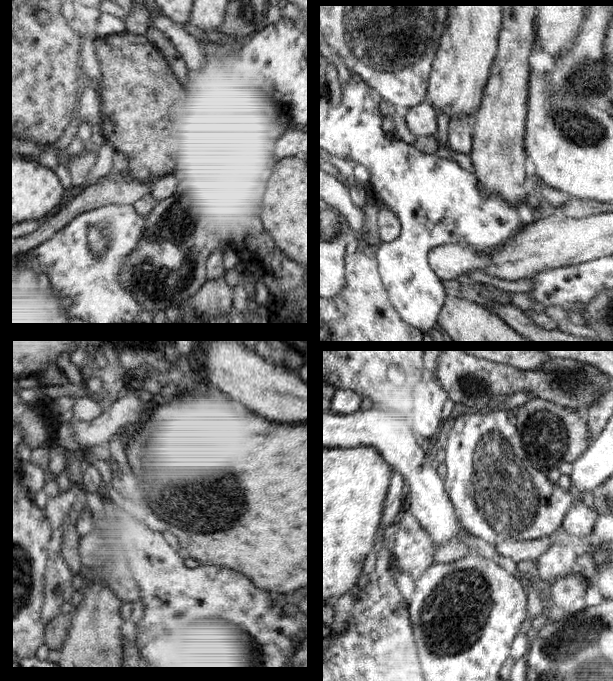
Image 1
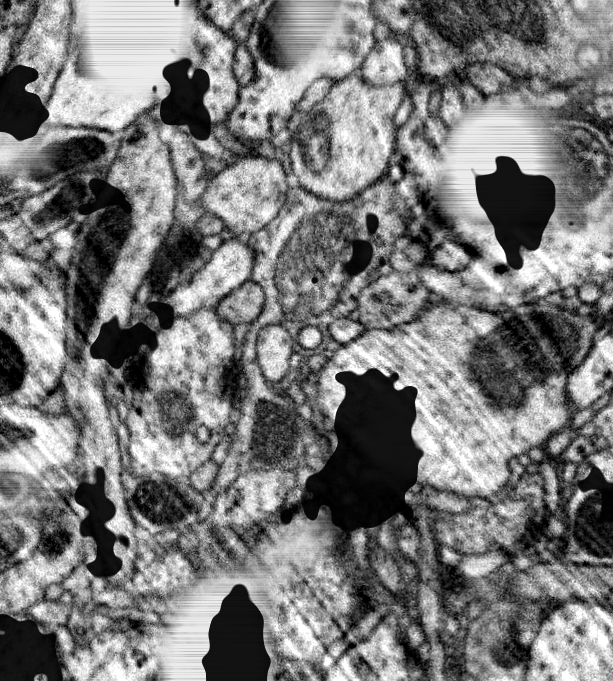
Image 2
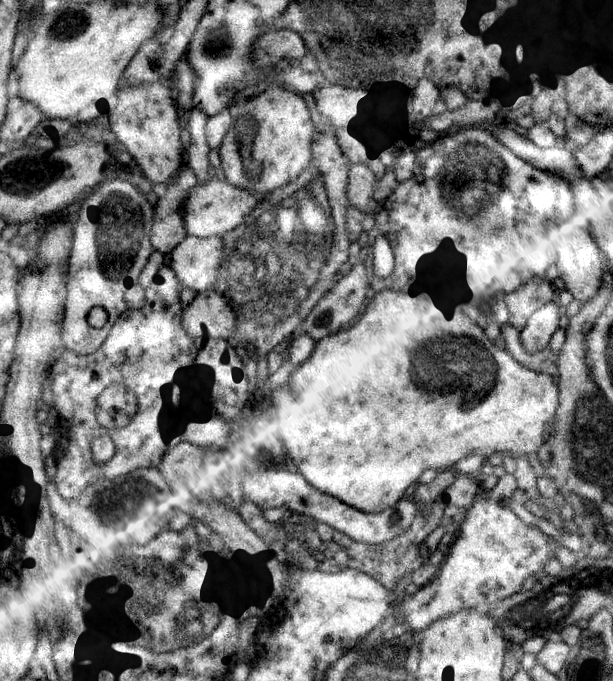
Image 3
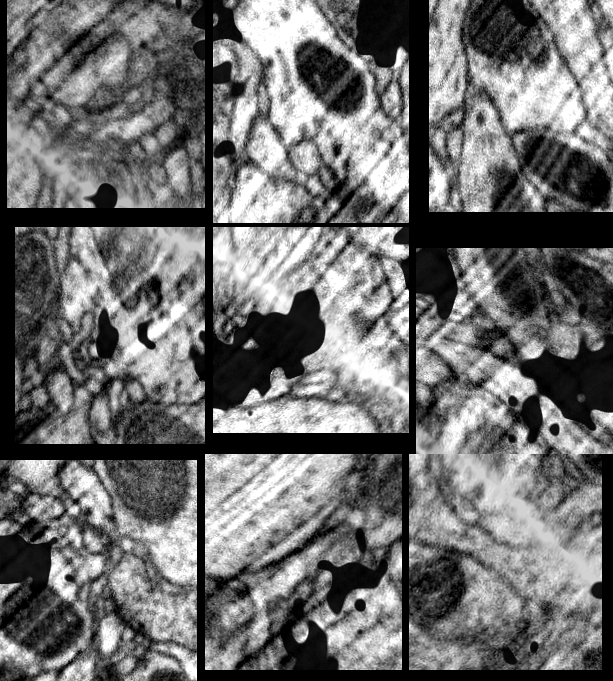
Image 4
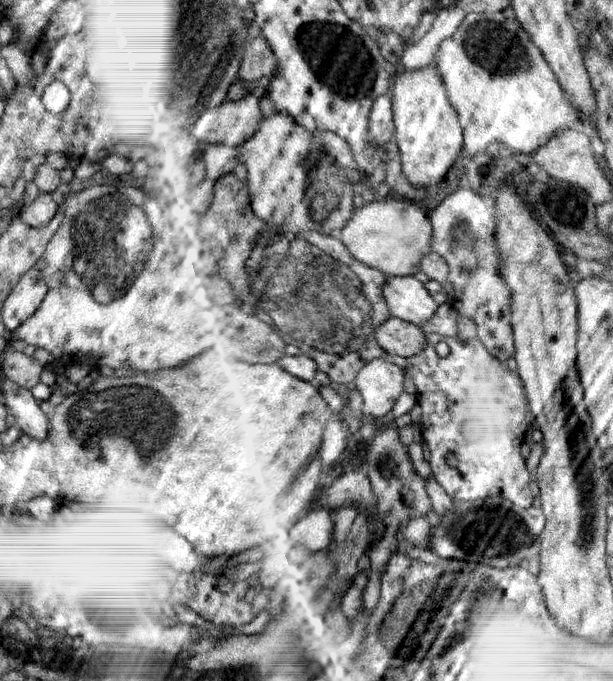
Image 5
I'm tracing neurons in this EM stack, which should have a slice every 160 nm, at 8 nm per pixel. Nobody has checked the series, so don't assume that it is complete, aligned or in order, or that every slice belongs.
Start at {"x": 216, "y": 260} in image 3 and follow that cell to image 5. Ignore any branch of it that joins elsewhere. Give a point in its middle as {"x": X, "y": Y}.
{"x": 410, "y": 302}

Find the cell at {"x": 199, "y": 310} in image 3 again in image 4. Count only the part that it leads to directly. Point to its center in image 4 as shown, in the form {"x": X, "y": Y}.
{"x": 423, "y": 365}

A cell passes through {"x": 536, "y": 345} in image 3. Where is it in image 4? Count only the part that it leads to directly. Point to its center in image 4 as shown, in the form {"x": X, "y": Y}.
{"x": 85, "y": 487}

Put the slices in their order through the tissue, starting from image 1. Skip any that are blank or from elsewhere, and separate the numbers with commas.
1, 4, 2, 5, 3

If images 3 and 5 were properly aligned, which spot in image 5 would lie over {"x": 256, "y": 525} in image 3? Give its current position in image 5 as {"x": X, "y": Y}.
{"x": 322, "y": 535}

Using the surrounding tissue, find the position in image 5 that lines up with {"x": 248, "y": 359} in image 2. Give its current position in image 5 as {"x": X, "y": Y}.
{"x": 406, "y": 391}

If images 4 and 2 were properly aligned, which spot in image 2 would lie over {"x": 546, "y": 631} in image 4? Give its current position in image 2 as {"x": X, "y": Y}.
{"x": 166, "y": 577}

